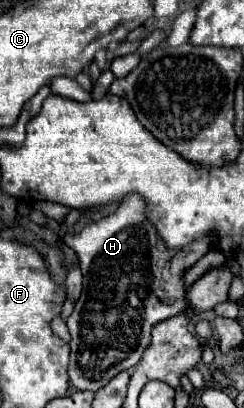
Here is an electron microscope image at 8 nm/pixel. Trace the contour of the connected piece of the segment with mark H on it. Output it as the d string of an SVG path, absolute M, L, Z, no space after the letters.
M129 195L129 199L123 199L123 203L113 215L97 223L91 223L79 233L79 237L67 235L65 243L77 253L79 267L83 271L83 291L75 303L73 313L67 319L67 327L71 333L69 379L81 391L99 391L117 373L131 369L139 363L143 351L151 343L151 329L157 323L181 313L187 307L185 305L187 289L185 289L185 283L181 281L183 271L209 251L209 243L201 239L181 251L175 251L167 271L167 247L161 243L161 237L145 219L143 199L137 199L137 195Z

